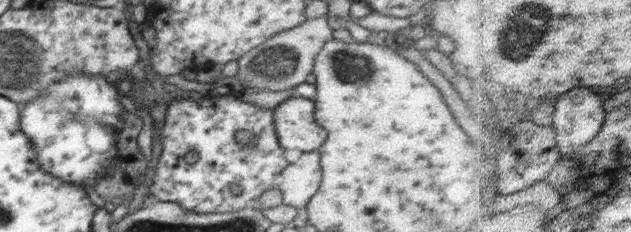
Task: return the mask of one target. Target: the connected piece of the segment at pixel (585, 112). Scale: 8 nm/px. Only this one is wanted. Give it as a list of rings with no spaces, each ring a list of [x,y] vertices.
[[[591,86],[576,88],[574,92],[567,92],[559,97],[556,104],[553,122],[557,129],[557,144],[566,158],[584,147],[592,144],[605,128],[608,113],[604,108],[604,100],[598,96],[596,89]]]

